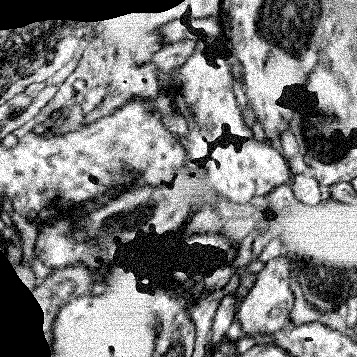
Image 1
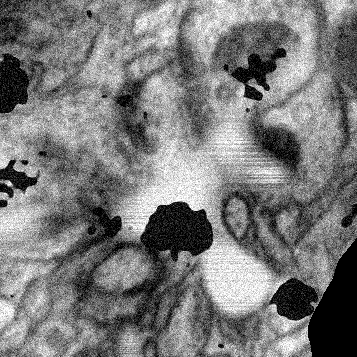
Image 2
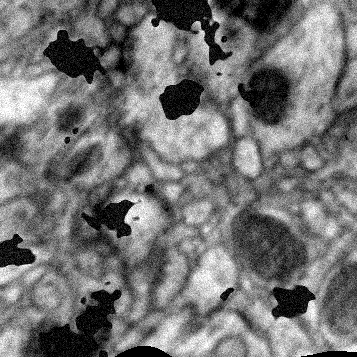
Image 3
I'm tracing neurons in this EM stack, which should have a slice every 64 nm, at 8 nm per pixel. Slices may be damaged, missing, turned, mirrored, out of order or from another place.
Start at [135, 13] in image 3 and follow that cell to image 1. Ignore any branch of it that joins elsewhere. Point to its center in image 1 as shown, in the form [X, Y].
[171, 56]

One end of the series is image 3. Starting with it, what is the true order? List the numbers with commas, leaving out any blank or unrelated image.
3, 1, 2

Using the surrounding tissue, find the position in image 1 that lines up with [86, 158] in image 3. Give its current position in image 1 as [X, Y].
[150, 210]

